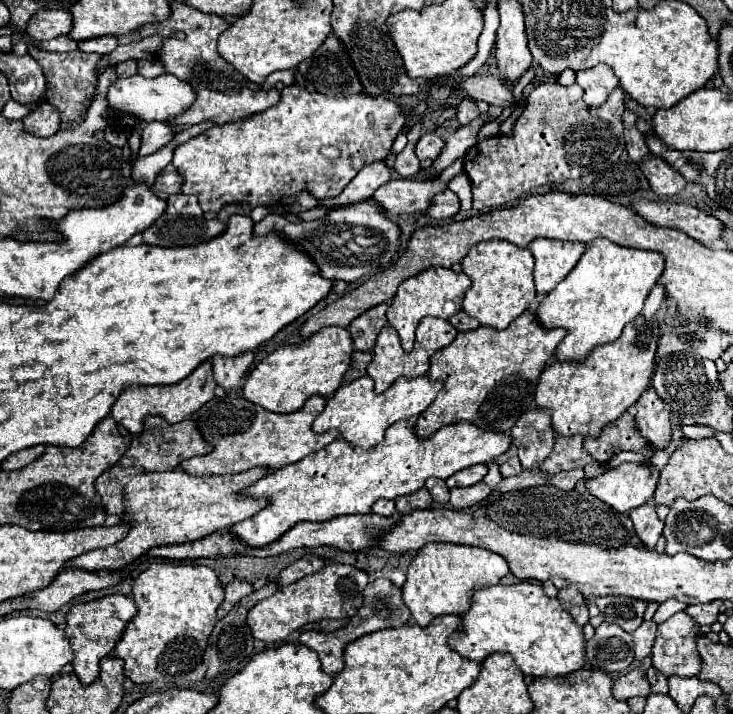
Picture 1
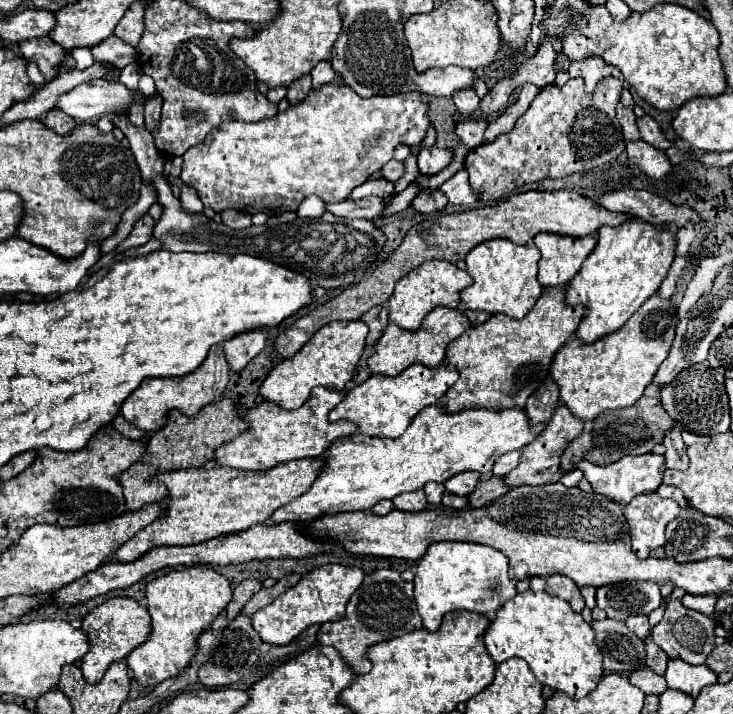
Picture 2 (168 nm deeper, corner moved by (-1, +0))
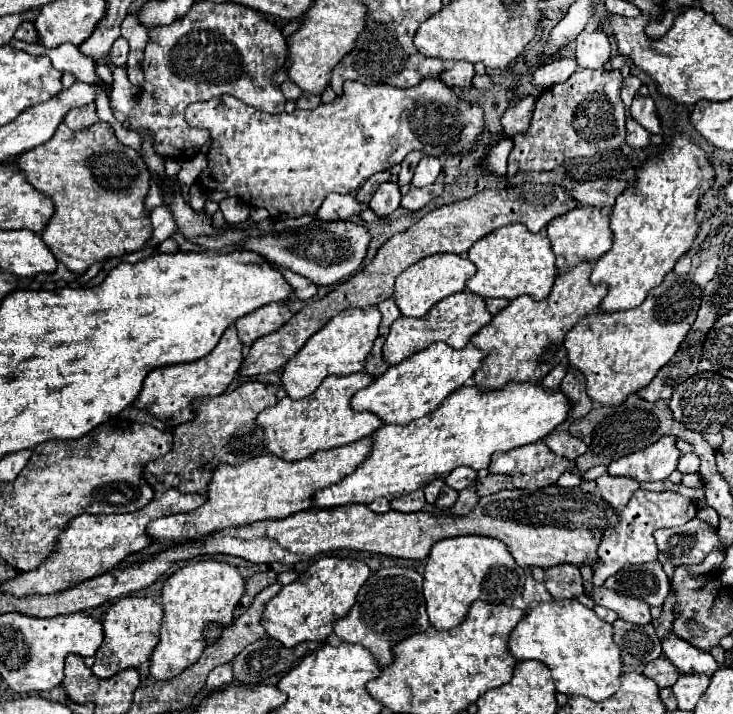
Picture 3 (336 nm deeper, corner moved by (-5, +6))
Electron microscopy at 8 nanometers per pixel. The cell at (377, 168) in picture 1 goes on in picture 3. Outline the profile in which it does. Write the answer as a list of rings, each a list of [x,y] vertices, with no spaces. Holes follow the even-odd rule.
[[[387,182],[377,188],[369,204],[371,204],[371,210],[375,210],[379,216],[389,216],[399,206],[399,202],[401,202],[399,186],[393,182]]]

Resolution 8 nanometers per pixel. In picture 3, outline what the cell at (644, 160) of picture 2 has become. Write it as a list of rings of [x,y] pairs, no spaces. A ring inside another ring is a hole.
[[[633,118],[627,120],[627,144],[631,148],[647,148],[651,144],[649,136],[651,134],[639,122],[635,122]]]

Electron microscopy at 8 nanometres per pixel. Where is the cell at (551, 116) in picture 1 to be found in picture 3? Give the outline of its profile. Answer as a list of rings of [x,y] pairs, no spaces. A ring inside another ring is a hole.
[[[583,70],[571,74],[571,78],[563,84],[549,86],[537,96],[537,104],[533,110],[531,124],[525,132],[513,136],[513,150],[509,154],[509,170],[507,178],[513,178],[519,172],[541,172],[553,170],[561,166],[569,158],[579,156],[595,156],[597,152],[615,150],[625,142],[625,106],[619,98],[619,90],[623,84],[623,76],[619,70]]]

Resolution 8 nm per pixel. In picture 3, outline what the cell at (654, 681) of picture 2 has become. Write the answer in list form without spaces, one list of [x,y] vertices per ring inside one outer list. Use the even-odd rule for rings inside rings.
[[[659,656],[657,660],[653,660],[653,662],[649,662],[645,666],[643,676],[655,680],[659,688],[665,688],[665,686],[673,686],[677,682],[679,672],[677,672],[677,668],[665,656]]]

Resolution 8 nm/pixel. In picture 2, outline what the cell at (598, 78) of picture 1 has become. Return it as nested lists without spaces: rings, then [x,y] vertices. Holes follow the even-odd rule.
[[[587,56],[587,60],[571,62],[571,66],[569,66],[569,76],[571,78],[581,76],[585,80],[587,92],[593,92],[595,86],[599,84],[599,80],[611,76],[611,72],[613,72],[613,66],[605,64],[599,56]]]

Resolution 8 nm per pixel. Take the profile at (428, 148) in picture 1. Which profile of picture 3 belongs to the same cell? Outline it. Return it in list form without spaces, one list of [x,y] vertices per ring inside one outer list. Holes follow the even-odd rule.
[[[425,154],[415,170],[415,176],[411,180],[413,186],[427,186],[433,184],[441,174],[441,162],[439,158],[431,158],[431,154]]]

